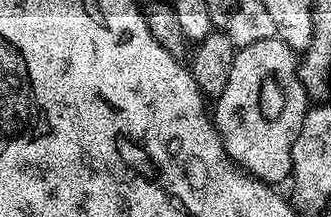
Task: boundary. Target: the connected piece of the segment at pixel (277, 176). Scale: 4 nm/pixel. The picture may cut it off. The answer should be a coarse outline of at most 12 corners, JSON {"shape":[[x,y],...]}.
{"shape":[[278,36],[240,46],[211,116],[226,155],[288,182],[311,98]]}

